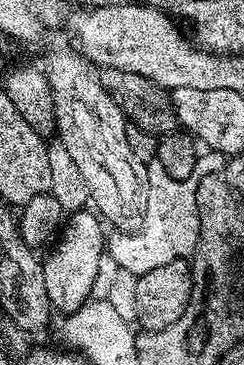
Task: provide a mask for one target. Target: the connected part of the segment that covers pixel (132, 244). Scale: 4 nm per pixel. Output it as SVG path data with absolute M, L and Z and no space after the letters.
M160 163L148 164L148 200L143 223L135 233L112 233L106 239L106 251L113 255L121 272L129 271L132 277L139 277L150 269L158 269L158 265L188 259L195 252L199 241L198 199L188 186L189 180L170 177Z

